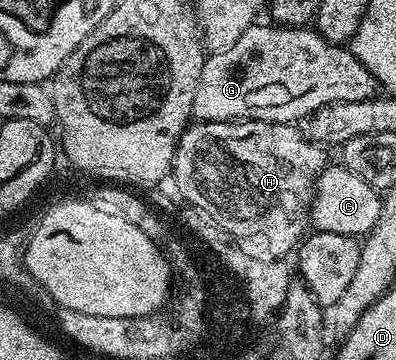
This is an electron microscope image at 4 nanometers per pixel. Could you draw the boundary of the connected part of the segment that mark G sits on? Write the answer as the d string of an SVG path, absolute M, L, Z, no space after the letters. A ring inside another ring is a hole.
M252 25L237 37L229 49L208 54L203 61L201 81L193 97L192 116L205 123L226 119L256 119L266 123L290 123L306 120L327 104L361 101L378 96L380 85L354 52L329 42L318 30L306 26L284 27Z

